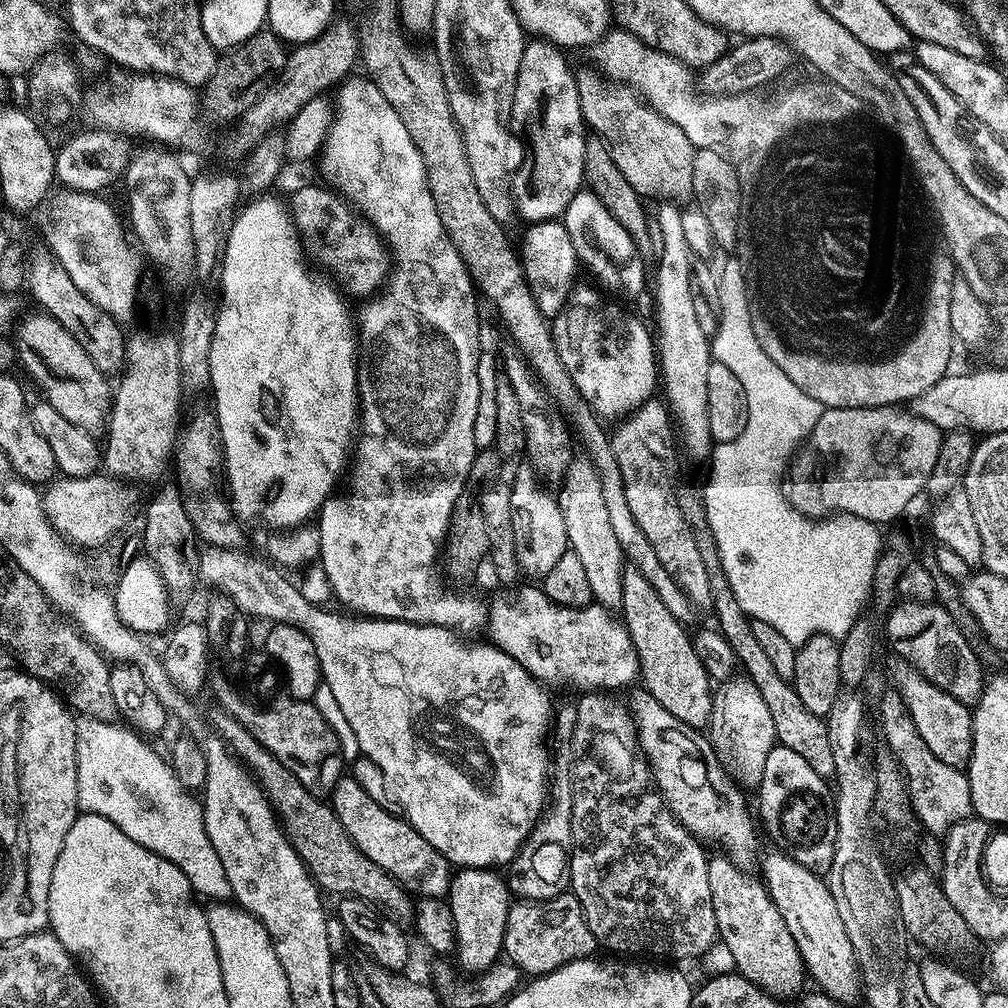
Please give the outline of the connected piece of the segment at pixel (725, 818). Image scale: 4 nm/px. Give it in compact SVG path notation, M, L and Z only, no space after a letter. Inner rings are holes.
M645 695L634 704L643 755L650 763L657 787L676 819L701 841L725 840L732 848L752 848L756 830L740 788L727 776L725 765L716 757L710 741L699 728L678 722L654 697Z

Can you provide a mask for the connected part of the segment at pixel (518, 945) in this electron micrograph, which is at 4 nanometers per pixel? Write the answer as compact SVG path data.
M565 894L552 900L517 899L508 909L503 955L527 975L544 975L570 961L589 959L597 948L598 942L584 920L576 896Z

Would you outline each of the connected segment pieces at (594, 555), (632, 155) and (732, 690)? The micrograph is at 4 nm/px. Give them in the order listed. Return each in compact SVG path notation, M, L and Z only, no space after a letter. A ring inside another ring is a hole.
M573 455L564 479L559 481L558 488L560 488L560 492L558 491L560 509L566 518L568 547L578 554L582 567L586 569L591 599L603 608L619 609L622 602L621 574L625 570L626 561L622 546L618 546L618 538L610 526L606 498L602 494L600 472L587 455Z
M577 67L574 78L578 86L578 102L582 106L585 125L591 131L593 128L601 136L599 139L603 146L608 149L614 166L622 172L623 177L626 178L637 194L641 198L648 198L648 196L656 194L664 196L660 198L687 197L692 190L692 154L694 147L687 140L686 134L682 134L682 130L678 130L678 126L674 126L672 122L658 115L650 105L645 104L633 88L608 78L597 67Z
M731 678L724 681L719 685L718 688L718 724L720 720L720 736L724 739L724 750L728 754L728 760L726 756L726 764L729 769L734 767L740 768L741 772L752 782L759 782L762 778L762 770L766 770L766 758L770 758L770 750L775 748L778 741L776 738L776 731L774 730L774 717L770 714L770 710L766 710L766 702L762 702L762 694L758 694L758 690L755 685L751 683L750 680L746 678Z

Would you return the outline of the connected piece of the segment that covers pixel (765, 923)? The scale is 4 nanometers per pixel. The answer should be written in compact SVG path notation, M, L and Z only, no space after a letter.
M712 856L708 862L710 878L710 898L714 902L714 918L716 919L716 935L728 947L732 955L735 971L745 976L750 982L777 998L795 997L806 981L804 960L800 957L798 946L791 936L786 922L782 922L782 914L778 914L778 906L770 898L768 888L759 875L751 876L744 868L739 868L728 856Z

